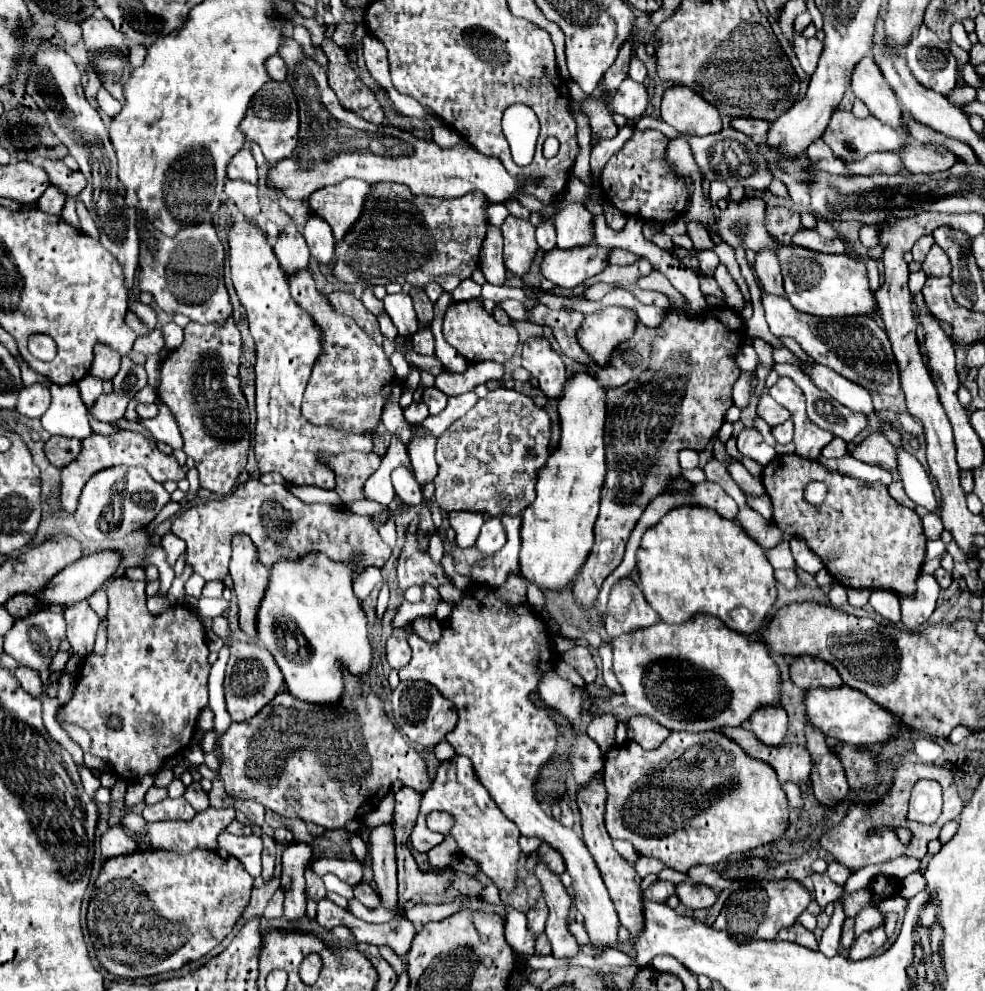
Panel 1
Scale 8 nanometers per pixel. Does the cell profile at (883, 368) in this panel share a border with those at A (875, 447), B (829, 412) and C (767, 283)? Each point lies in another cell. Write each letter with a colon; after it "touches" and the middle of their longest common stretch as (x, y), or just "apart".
A: apart
B: apart
C: touches (774, 294)

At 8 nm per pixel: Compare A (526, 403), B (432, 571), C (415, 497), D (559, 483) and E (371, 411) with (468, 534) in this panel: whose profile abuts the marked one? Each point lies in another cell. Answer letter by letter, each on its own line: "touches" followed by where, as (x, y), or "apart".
A: touches (467, 511)
B: apart
C: apart
D: apart
E: apart

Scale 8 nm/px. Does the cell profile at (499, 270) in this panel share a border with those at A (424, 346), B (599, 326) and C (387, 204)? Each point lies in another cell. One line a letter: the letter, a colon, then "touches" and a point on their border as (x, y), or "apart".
A: apart
B: apart
C: touches (481, 246)

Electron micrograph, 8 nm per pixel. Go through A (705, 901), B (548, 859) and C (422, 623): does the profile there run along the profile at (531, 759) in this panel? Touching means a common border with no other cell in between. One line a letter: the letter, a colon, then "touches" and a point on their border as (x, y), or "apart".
A: apart
B: touches (557, 852)
C: touches (425, 639)

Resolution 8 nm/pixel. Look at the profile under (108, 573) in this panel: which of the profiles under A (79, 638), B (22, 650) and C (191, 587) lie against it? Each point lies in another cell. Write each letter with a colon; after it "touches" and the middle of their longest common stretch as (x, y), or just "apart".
A: touches (78, 601)
B: touches (51, 607)
C: apart

